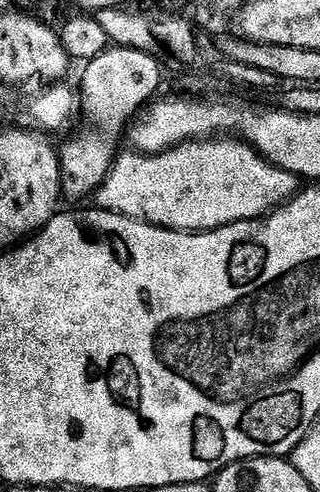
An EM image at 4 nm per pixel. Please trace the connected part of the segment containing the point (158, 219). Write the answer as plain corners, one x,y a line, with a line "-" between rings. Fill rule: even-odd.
212,136
183,142
159,154
130,153
123,152
116,157
109,176
93,195
94,205
100,210
123,214
126,218
137,218
151,226
164,226
166,230
198,232
216,230
234,222
248,222
271,213
297,193
295,175
268,162
254,146
234,136

